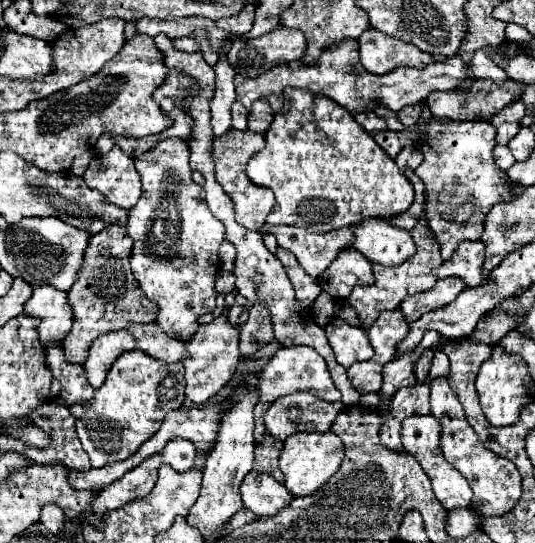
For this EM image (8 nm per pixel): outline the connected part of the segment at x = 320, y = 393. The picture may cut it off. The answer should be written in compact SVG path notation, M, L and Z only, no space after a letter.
M305 345L277 349L277 353L269 359L269 363L263 367L263 371L257 379L257 391L259 391L259 403L263 407L257 407L257 411L255 411L255 415L257 415L255 443L261 443L263 435L267 433L265 423L263 423L263 413L267 411L267 405L271 405L275 399L279 399L283 395L289 395L295 391L309 391L323 401L341 401L341 393L337 391L337 387L331 381L325 359L321 359L321 355L317 355L317 351L313 351L311 347L305 347Z

